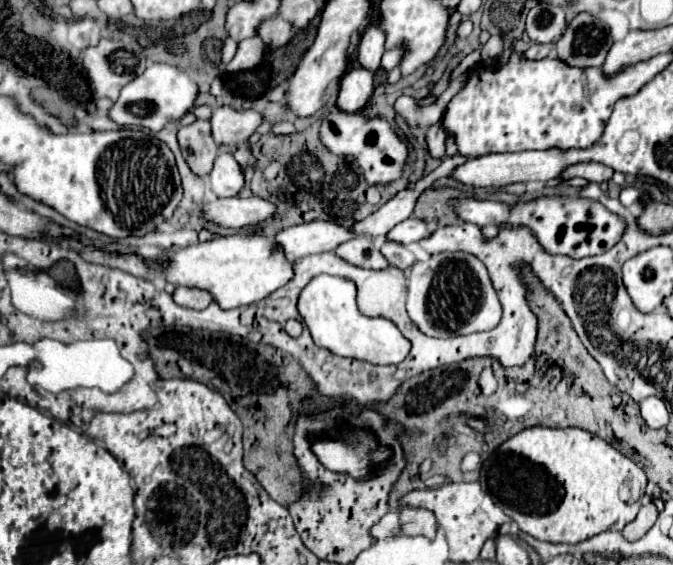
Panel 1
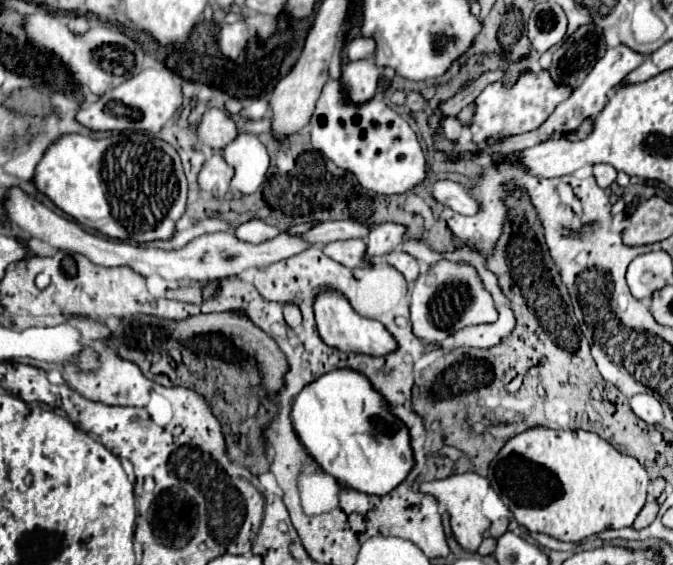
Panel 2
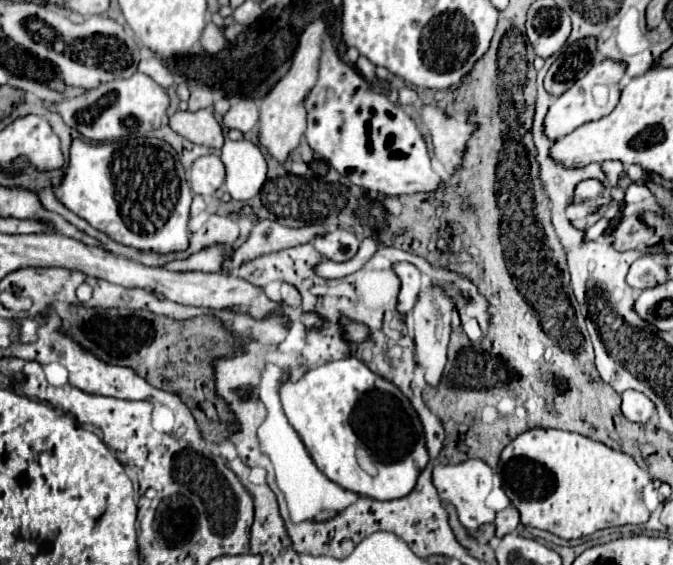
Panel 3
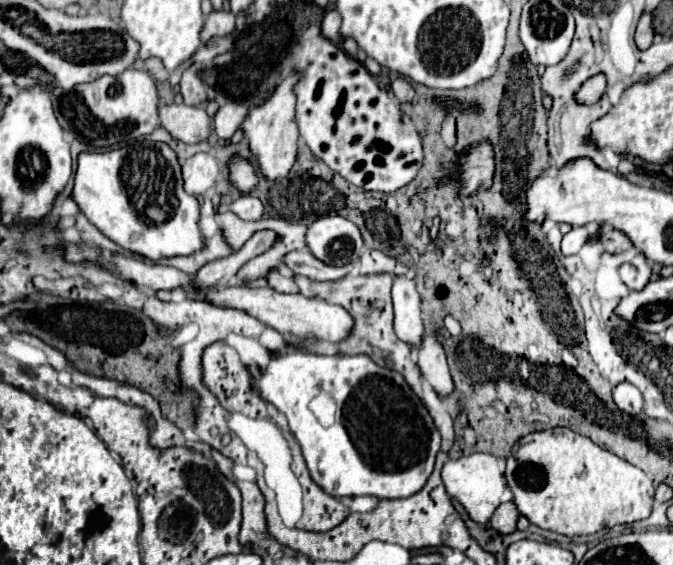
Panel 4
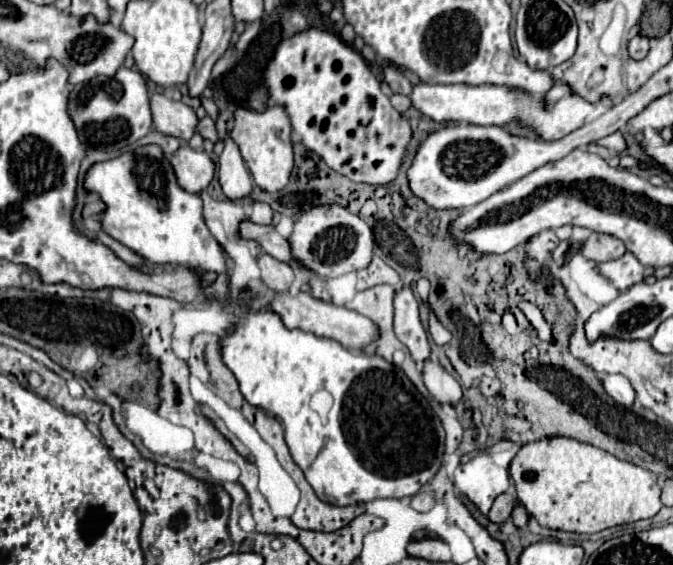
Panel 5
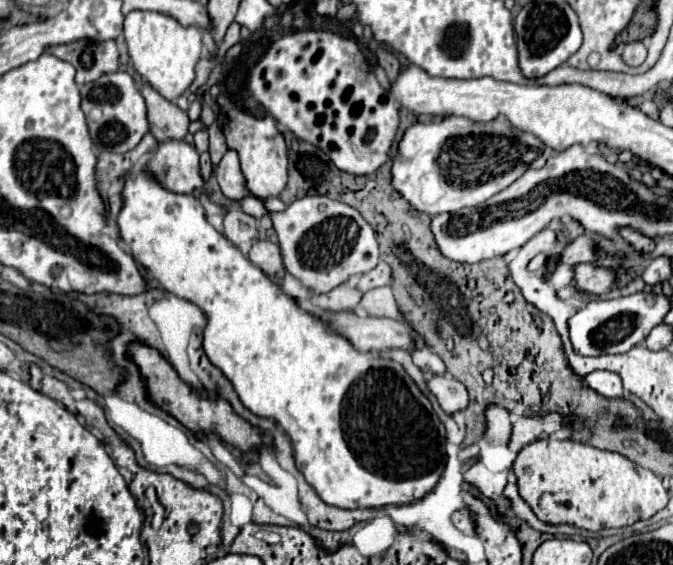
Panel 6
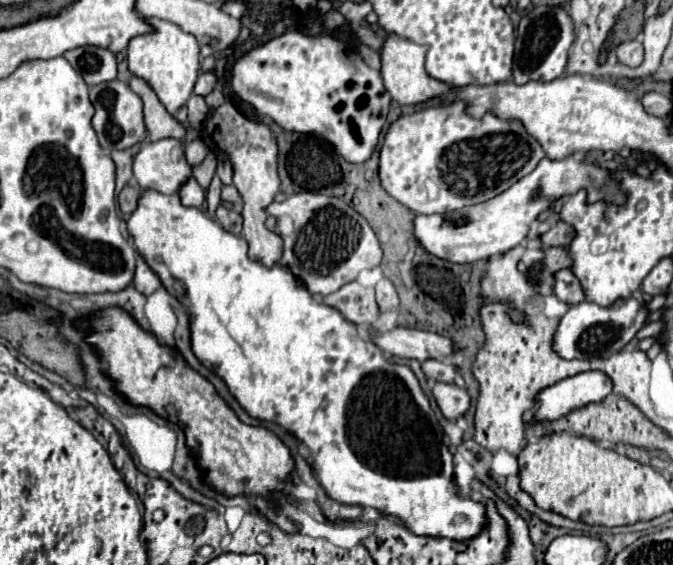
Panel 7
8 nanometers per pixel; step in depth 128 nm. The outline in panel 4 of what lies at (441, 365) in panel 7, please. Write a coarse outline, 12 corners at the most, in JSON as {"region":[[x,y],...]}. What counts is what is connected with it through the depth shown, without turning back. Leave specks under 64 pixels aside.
{"region":[[410,276],[392,286],[394,332],[420,348],[424,324],[420,296]]}

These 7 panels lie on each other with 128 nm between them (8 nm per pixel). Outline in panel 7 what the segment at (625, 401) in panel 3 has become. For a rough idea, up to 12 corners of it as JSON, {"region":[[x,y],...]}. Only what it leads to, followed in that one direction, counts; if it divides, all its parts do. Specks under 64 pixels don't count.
{"region":[[602,372],[564,378],[536,394],[536,422],[554,422],[612,392]]}

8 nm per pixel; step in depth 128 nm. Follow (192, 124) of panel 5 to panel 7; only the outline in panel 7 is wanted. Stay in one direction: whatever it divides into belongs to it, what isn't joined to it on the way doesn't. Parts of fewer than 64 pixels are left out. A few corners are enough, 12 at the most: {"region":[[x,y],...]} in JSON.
{"region":[[142,78],[128,86],[144,102],[150,140],[182,140],[184,126],[168,114]]}

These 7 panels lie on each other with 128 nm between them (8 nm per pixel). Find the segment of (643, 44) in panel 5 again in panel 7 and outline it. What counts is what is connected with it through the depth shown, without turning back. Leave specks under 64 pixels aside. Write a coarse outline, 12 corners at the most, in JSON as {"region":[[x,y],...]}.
{"region":[[638,40],[622,42],[616,48],[618,60],[638,66],[644,58]]}

